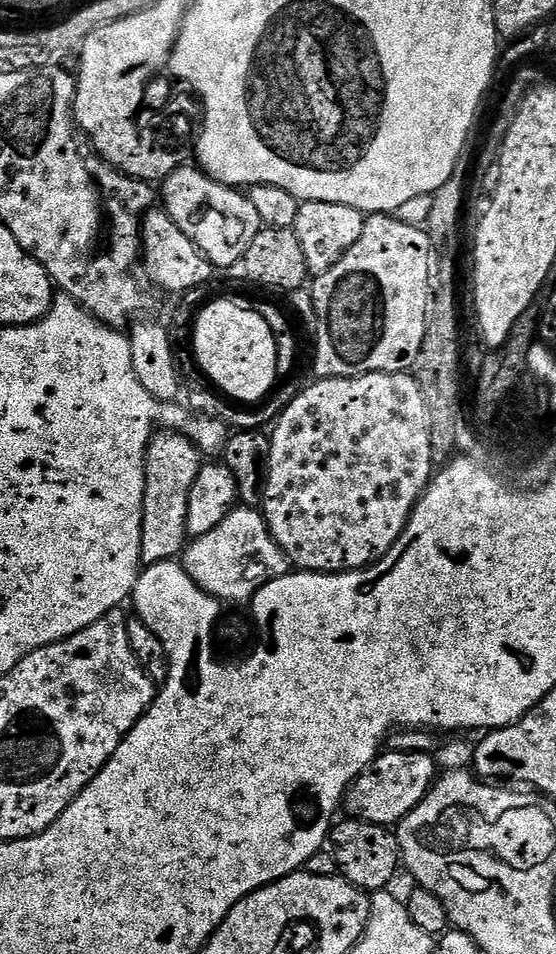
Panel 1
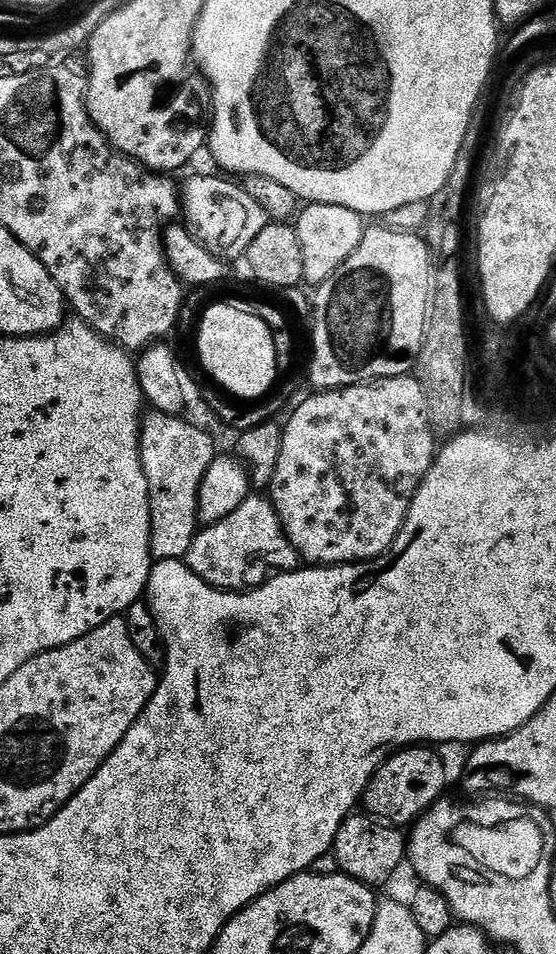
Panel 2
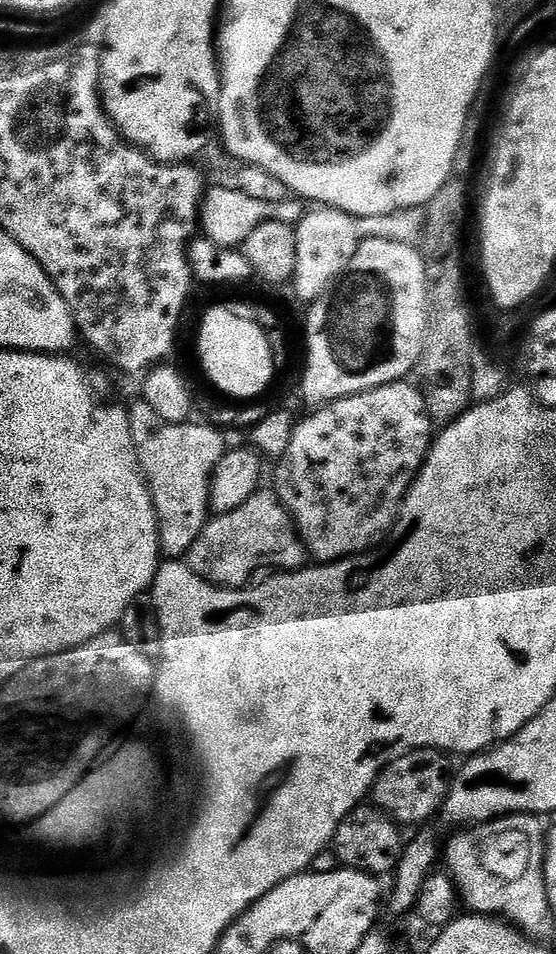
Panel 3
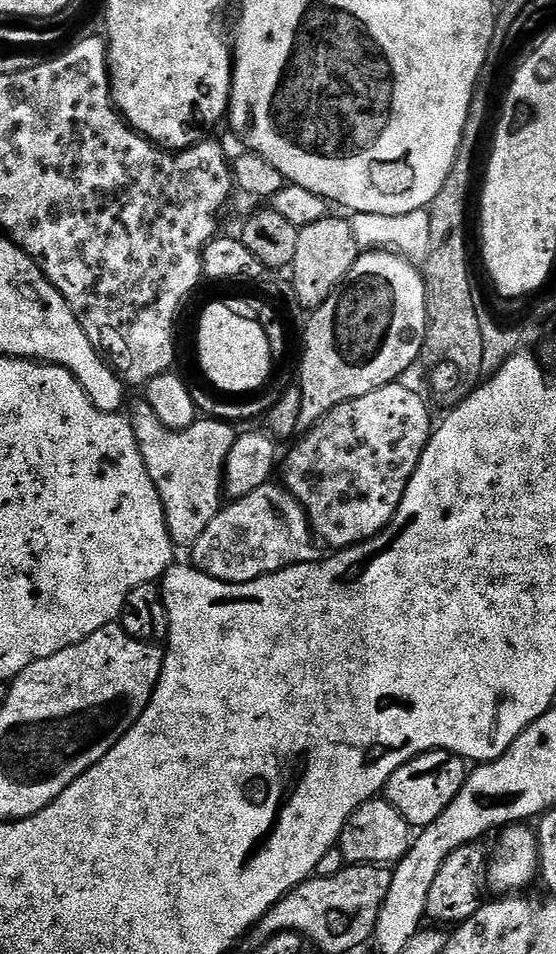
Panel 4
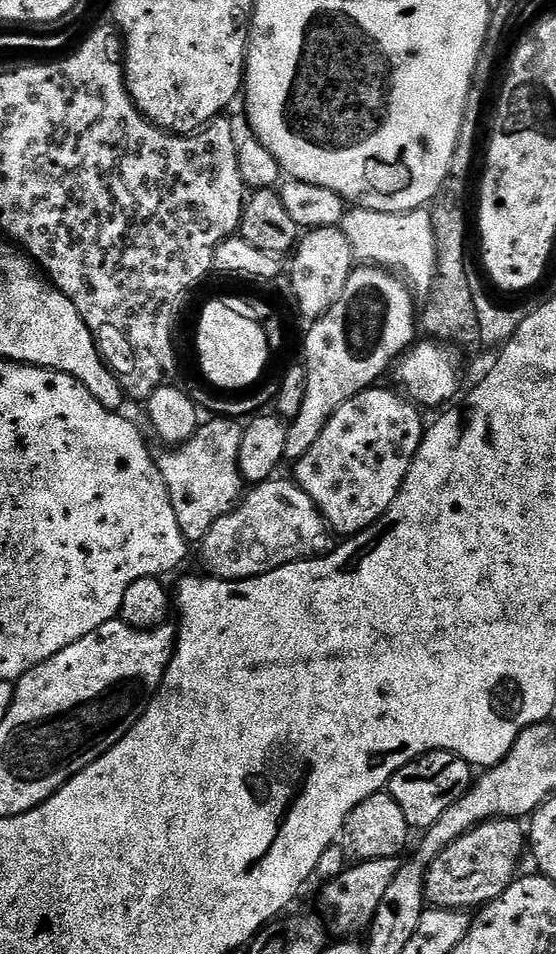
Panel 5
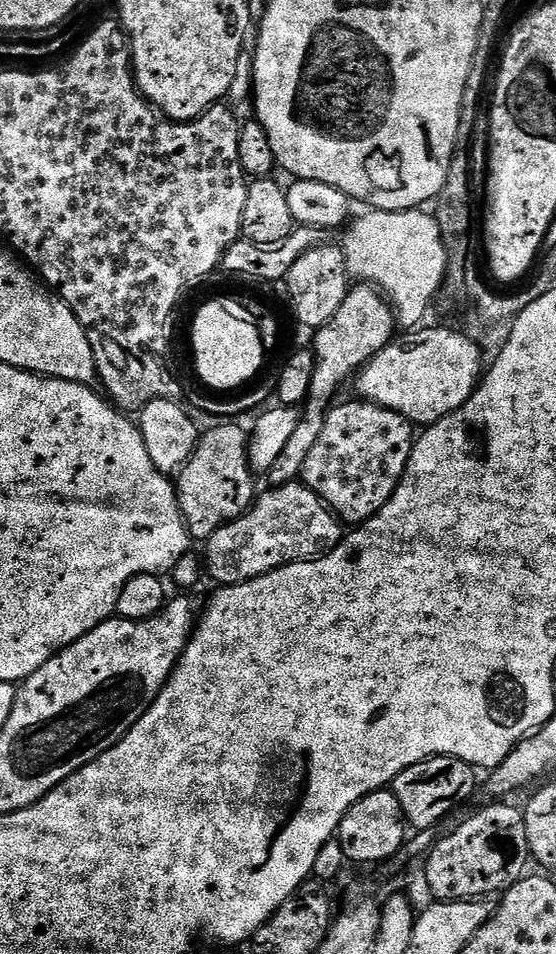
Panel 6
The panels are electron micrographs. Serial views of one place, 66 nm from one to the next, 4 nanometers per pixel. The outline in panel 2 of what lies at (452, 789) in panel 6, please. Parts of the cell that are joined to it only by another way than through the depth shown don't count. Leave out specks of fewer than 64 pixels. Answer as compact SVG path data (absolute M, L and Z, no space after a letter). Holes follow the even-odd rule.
M413 746L401 748L370 778L362 797L362 808L369 816L385 821L393 826L408 826L420 819L437 800L445 795L444 787L448 784L448 768L432 746Z

